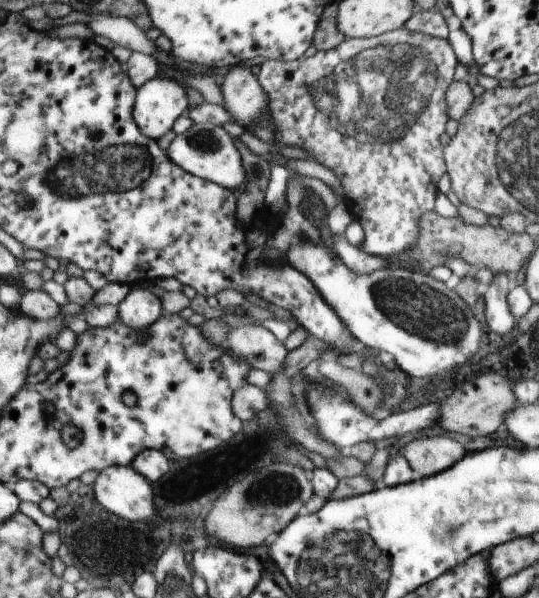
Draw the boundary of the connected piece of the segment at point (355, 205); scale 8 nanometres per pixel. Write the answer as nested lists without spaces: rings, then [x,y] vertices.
[[[402,25],[399,29],[385,32],[377,37],[353,39],[346,38],[339,45],[327,51],[317,50],[314,56],[299,58],[295,61],[265,60],[260,66],[257,81],[262,90],[268,95],[269,111],[277,126],[274,131],[274,142],[281,145],[297,145],[312,155],[315,162],[327,166],[340,181],[343,188],[343,201],[352,218],[363,230],[363,241],[360,246],[362,252],[382,258],[398,256],[413,248],[420,236],[421,217],[427,212],[432,212],[432,203],[436,197],[436,183],[444,175],[444,163],[442,163],[442,147],[438,137],[444,133],[446,123],[446,107],[444,95],[446,85],[452,82],[456,59],[448,41],[444,38],[434,38],[419,32],[405,29]]]

